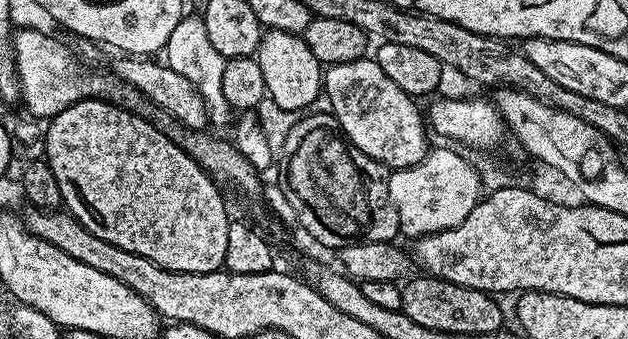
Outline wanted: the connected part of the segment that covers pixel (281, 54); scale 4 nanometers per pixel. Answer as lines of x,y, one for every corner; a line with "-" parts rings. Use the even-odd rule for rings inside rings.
276,29
266,30
259,44
257,60
261,67
261,75
265,75
267,96
271,97
278,106
288,111
300,112
310,110
312,108
310,105
318,97
320,100
324,92
325,69
319,64
317,55
309,51
309,47
304,43
300,34

